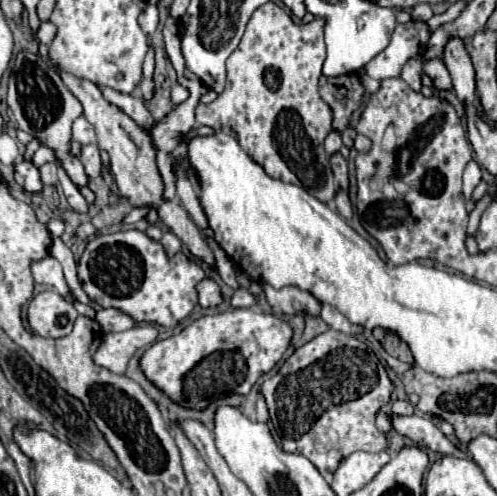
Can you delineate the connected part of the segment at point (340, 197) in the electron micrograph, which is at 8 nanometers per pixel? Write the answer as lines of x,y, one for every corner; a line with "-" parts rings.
337,189
337,193
335,193
335,203
337,203
339,215
345,217
345,219
351,219
351,215
353,215
351,201
349,201
349,195
347,195
343,189

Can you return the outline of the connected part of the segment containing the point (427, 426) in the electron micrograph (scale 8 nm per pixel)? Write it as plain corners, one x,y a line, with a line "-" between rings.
393,415
393,427
397,433
409,437
419,447
427,447
431,451
437,451
441,455
453,455
453,457
467,457
459,447
455,447
439,427
435,427
425,417
397,417

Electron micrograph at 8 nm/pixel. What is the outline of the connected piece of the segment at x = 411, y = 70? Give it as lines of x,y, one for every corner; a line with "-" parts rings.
413,57
405,63
405,67
401,71
401,79
405,79
411,85
411,89
421,91
421,71
423,71
421,61
417,57

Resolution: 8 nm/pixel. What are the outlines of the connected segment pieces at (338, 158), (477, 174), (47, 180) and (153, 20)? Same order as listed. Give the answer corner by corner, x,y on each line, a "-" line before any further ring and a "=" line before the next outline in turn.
333,153
331,155
331,169
335,175
335,181
339,183
339,187
343,187
347,191
349,187
349,177
347,177
347,161
343,159
341,153
=
471,161
465,169
465,175
463,175
463,195
467,199
471,199
471,193
479,185
479,181
481,181
481,169
475,161
=
45,163
39,171
41,171
41,181
45,185
55,185
57,183
57,165
55,163
=
148,4
143,13
138,17
138,23
143,29
143,33
147,35
153,35
153,31
157,29
157,23
159,23
159,15
157,15
157,7
155,5

